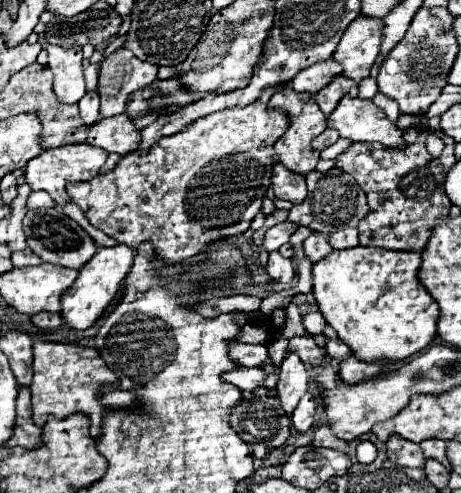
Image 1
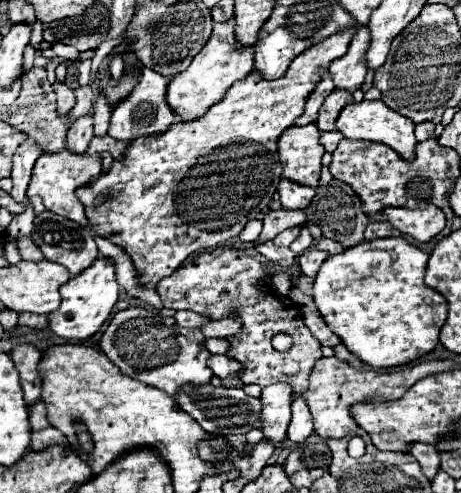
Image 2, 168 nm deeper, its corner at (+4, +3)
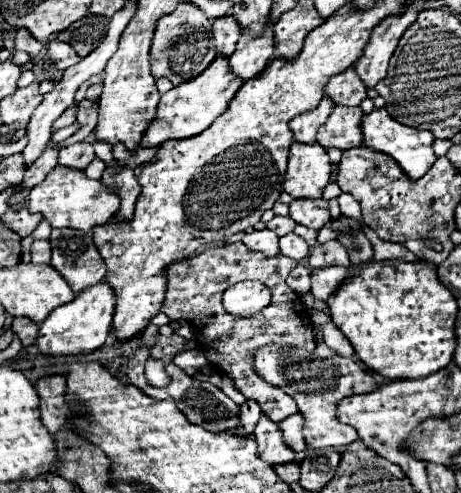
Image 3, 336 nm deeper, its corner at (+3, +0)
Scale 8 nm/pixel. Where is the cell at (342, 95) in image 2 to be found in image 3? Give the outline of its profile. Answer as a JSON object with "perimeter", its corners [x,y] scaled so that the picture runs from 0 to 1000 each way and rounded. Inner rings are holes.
{"perimeter":[[[727,215],[709,247],[696,256],[688,272],[688,288],[714,304],[714,300],[735,300],[735,304],[757,304],[787,296],[783,280],[783,239],[787,227],[783,219],[753,219],[753,215]]]}

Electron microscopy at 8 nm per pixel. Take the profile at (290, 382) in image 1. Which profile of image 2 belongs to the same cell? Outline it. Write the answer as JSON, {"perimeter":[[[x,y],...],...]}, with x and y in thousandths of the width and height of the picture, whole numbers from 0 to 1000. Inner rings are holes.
{"perimeter":[[[612,773],[568,789],[568,878],[577,890],[603,899],[620,886],[620,870],[629,858],[629,822],[633,822],[638,789],[629,777]]]}

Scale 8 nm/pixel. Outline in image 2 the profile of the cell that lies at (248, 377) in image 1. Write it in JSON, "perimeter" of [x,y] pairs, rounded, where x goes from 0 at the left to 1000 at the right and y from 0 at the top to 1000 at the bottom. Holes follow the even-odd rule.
{"perimeter":[[[460,720],[451,732],[451,744],[477,769],[516,769],[516,761],[525,753],[521,736],[512,736],[508,728],[499,728],[490,720]]]}

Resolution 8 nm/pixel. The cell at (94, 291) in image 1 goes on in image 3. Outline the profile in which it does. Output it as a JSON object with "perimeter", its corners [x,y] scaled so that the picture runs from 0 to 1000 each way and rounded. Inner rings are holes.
{"perimeter":[[[215,572],[210,580],[171,592],[154,617],[137,617],[124,629],[115,629],[85,661],[80,682],[85,714],[98,722],[171,722],[219,706],[241,673],[245,633],[249,633],[249,600],[228,572]]]}

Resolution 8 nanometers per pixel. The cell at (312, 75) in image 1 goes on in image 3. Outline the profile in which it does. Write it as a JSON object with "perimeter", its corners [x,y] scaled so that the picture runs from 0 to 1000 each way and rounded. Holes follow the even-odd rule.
{"perimeter":[[[701,199],[683,223],[640,235],[627,247],[627,264],[636,268],[636,284],[653,288],[653,292],[683,292],[688,264],[705,252],[718,223],[722,223],[722,207],[714,207],[714,199]]]}

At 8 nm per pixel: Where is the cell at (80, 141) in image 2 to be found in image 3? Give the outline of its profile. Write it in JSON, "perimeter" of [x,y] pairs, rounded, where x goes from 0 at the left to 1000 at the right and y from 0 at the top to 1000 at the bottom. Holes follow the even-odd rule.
{"perimeter":[[[167,288],[158,296],[132,300],[128,304],[128,320],[124,320],[124,337],[150,337],[150,341],[167,341],[180,345],[189,341],[197,329],[206,325],[206,304],[193,288]]]}

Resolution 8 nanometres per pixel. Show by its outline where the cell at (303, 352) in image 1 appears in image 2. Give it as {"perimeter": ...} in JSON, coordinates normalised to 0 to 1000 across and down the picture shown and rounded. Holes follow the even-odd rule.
{"perimeter":[[[473,501],[464,509],[443,509],[434,513],[430,521],[403,529],[390,546],[382,546],[373,558],[347,566],[347,574],[338,578],[338,590],[356,615],[356,623],[364,627],[412,627],[412,631],[425,631],[425,635],[438,635],[456,647],[477,647],[477,643],[508,643],[516,639],[525,647],[525,667],[516,680],[499,684],[499,712],[495,712],[495,724],[512,728],[525,736],[525,777],[555,777],[564,785],[577,785],[577,781],[590,781],[590,777],[603,777],[603,773],[625,773],[638,781],[638,793],[646,801],[655,801],[668,785],[668,765],[672,765],[672,753],[681,744],[681,736],[698,724],[698,700],[690,696],[690,688],[677,684],[677,675],[668,671],[668,680],[633,680],[633,684],[651,684],[651,692],[638,692],[638,704],[620,716],[607,716],[590,704],[590,684],[599,680],[599,671],[607,663],[620,663],[629,655],[616,655],[616,651],[629,651],[629,647],[651,647],[651,627],[638,623],[633,611],[616,606],[616,602],[603,602],[594,590],[590,590],[590,602],[581,602],[581,586],[564,586],[560,578],[560,566],[573,562],[581,554],[577,538],[555,529],[551,521],[538,521],[534,513],[525,513],[521,505],[503,505],[503,501]]]}

